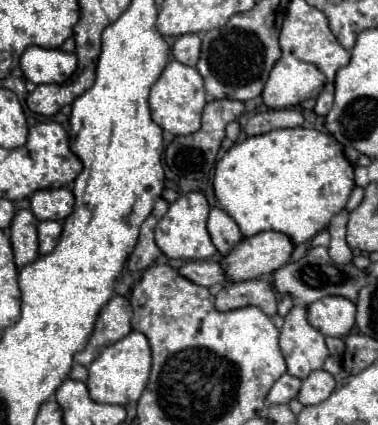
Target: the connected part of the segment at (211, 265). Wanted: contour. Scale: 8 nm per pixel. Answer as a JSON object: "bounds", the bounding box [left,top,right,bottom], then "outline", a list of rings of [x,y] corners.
{"bounds":[178,260,226,288],"outline":[[[198,260],[198,262],[188,262],[178,268],[180,276],[188,278],[190,282],[210,288],[214,284],[226,284],[226,276],[222,266],[216,260]]]}

